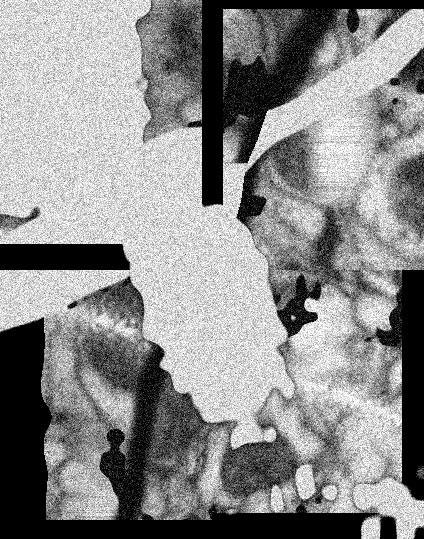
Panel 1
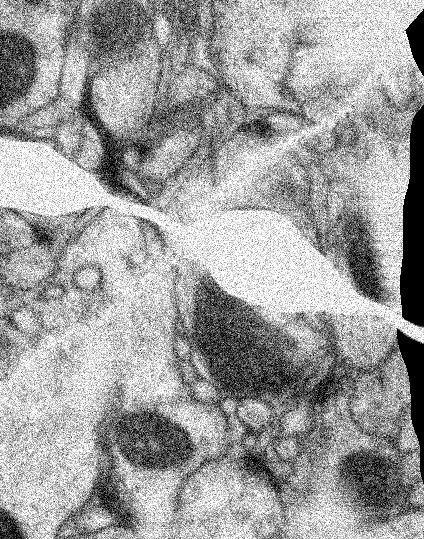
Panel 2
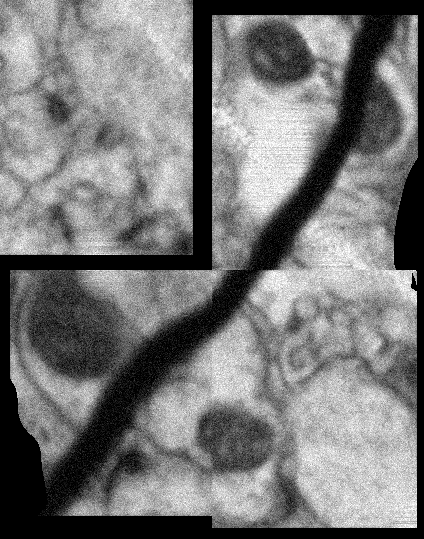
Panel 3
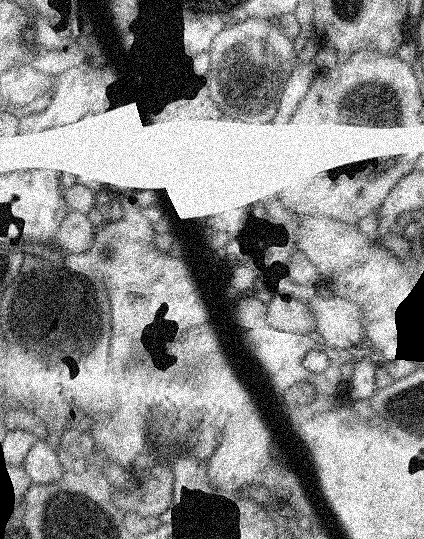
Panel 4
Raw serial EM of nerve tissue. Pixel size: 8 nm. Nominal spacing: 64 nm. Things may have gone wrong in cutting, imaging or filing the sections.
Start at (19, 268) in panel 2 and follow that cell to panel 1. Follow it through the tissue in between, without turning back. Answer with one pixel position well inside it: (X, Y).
(383, 316)

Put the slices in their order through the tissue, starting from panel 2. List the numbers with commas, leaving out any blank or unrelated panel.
2, 3, 1, 4

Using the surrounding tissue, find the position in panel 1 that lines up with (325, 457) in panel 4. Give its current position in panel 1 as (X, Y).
(350, 461)

